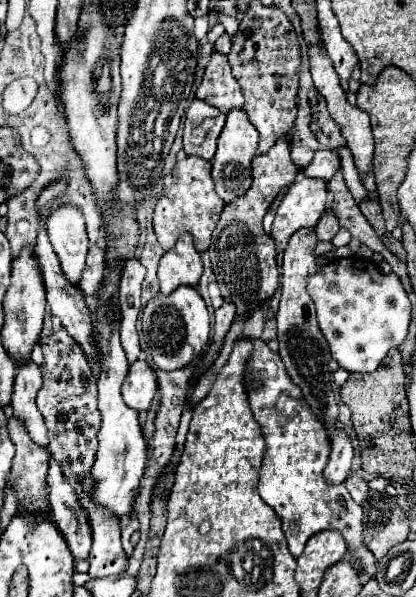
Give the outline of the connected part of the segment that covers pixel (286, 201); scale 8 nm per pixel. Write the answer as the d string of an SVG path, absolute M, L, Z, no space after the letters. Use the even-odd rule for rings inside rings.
M301 177L283 195L283 201L275 213L271 235L279 247L287 245L287 239L299 227L315 227L323 211L327 209L327 189L323 179Z

